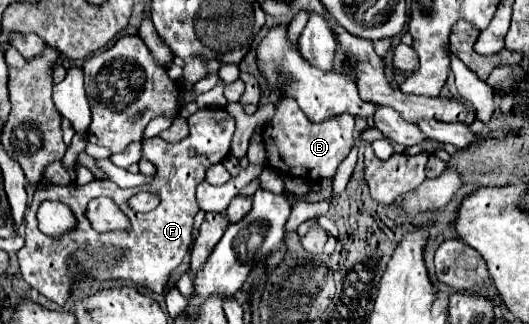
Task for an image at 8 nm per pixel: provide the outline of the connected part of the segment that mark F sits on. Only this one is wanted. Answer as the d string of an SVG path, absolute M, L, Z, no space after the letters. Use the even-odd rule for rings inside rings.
M197 110L193 116L189 116L189 126L191 134L177 144L163 142L161 138L143 142L143 156L157 168L155 179L149 184L121 190L111 180L93 180L85 186L53 184L45 190L37 190L25 212L25 246L17 252L25 282L49 300L63 306L71 296L71 264L75 262L77 266L85 266L87 278L129 280L137 286L145 286L157 294L163 294L173 270L181 264L193 244L193 216L199 212L195 190L205 180L205 170L221 162L229 154L229 144L235 132L235 118L227 110ZM139 190L159 192L161 204L151 214L139 214L127 206L127 200ZM99 196L109 196L127 214L131 230L101 234L91 228L85 216L85 208L89 200ZM43 200L59 200L73 208L77 216L77 228L71 234L63 236L63 240L49 240L37 228L35 214Z

